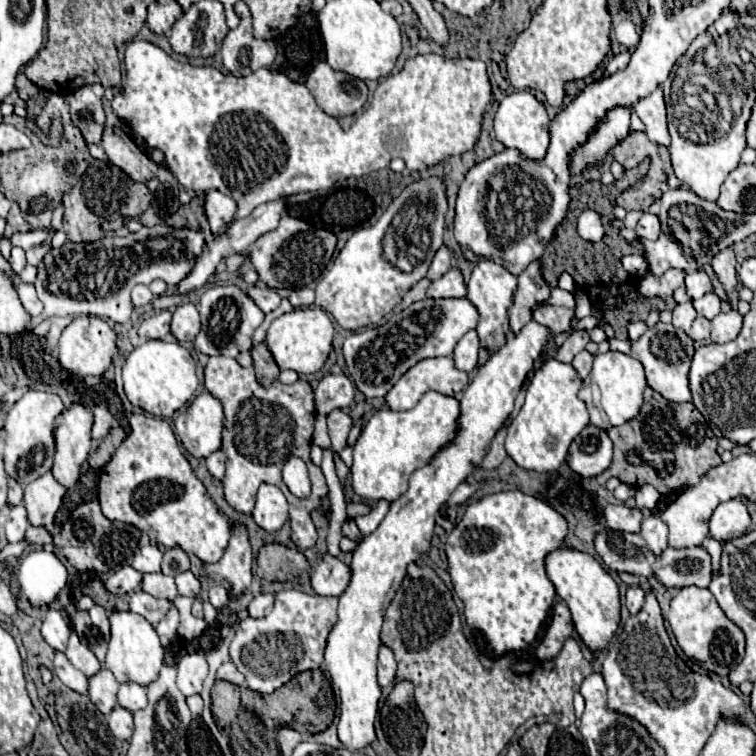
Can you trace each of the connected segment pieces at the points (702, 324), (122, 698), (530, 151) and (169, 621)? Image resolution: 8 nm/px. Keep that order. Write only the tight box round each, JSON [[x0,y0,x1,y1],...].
[[689,317,711,341],[118,681,146,711],[494,91,550,161],[156,609,178,647]]

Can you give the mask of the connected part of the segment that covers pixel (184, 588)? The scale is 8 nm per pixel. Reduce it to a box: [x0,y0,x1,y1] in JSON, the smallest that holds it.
[176,571,200,595]

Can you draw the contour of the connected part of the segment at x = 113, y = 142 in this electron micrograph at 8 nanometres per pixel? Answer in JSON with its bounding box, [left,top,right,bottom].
[102,127,158,183]

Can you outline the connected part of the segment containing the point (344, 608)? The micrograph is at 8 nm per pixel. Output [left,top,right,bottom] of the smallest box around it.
[324,319,554,751]

